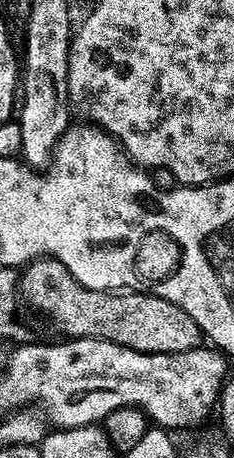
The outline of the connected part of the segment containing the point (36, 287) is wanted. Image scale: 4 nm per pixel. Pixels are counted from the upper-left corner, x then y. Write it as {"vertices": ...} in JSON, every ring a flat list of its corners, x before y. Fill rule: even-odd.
{"vertices":[[42,256,26,265,19,274,19,294,26,304,41,314,49,314,49,318,62,330,66,339,98,338,111,341,141,353,181,353,184,350,200,347,203,342,201,329,171,300,155,296,152,292,110,292,108,290,92,290,79,284,67,272,60,260,52,256]]}

